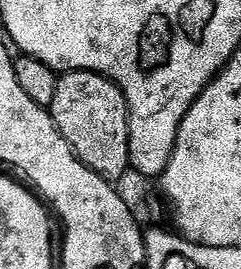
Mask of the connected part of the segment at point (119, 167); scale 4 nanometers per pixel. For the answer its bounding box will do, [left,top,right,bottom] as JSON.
[48,72,131,182]

